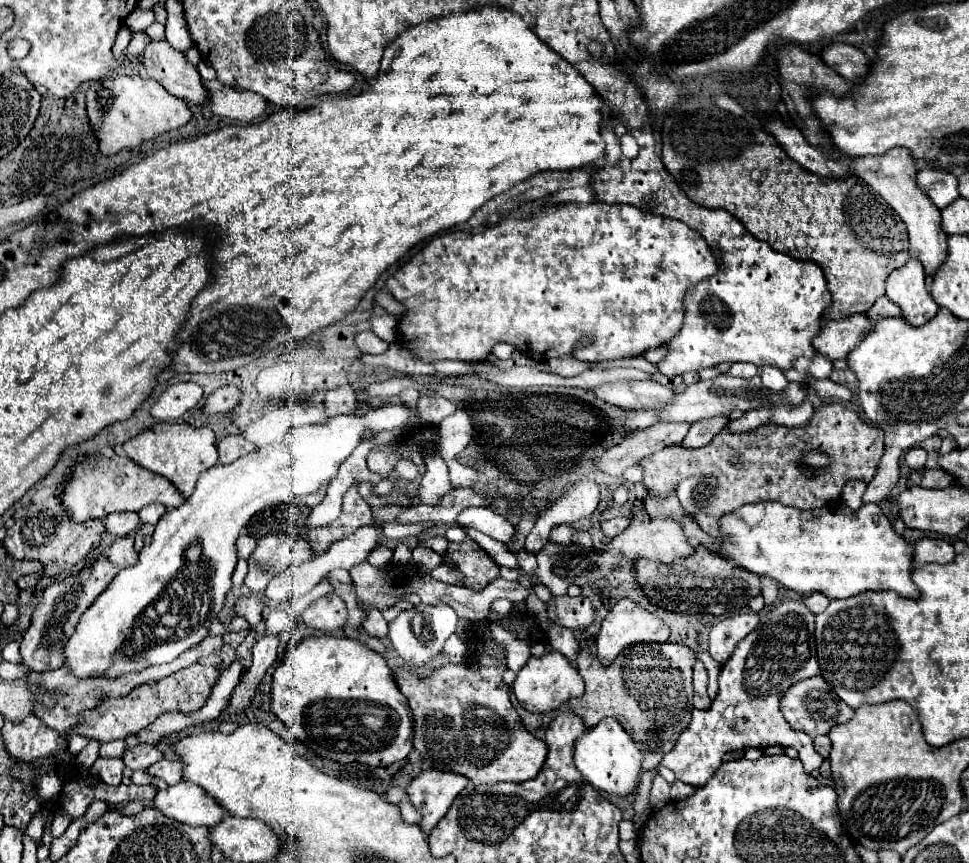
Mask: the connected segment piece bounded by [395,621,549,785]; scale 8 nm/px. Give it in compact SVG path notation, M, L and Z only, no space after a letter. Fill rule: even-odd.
M477 621L471 627L473 635L483 645L483 651L475 655L471 667L465 665L445 665L429 675L419 675L417 671L399 669L395 673L395 681L401 693L407 697L411 711L413 711L413 747L423 755L427 767L439 767L443 771L455 771L471 779L475 785L479 783L497 783L497 781L513 781L521 783L533 779L547 757L547 743L533 737L525 725L521 723L517 711L509 701L509 687L503 683L505 671L505 653L503 649L491 641L489 637L489 623Z

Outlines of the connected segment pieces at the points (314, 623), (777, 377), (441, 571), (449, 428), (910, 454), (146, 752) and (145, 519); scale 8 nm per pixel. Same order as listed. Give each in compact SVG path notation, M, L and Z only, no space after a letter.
M327 593L303 611L303 623L317 631L343 629L347 623L347 605L337 593Z
M763 367L761 369L761 379L763 379L763 385L767 389L773 389L773 391L781 391L787 387L787 379L783 375L781 369L775 369L775 367Z
M440 564L429 573L435 579L448 584L453 583L452 579L454 579L454 583L459 585L463 578L463 575L455 567L447 566L447 564Z
M459 407L451 417L439 423L439 433L441 433L441 445L439 445L441 457L445 459L445 463L451 463L455 461L455 455L465 449L465 445L473 435L471 415L465 415L465 409Z
M913 447L907 451L905 455L905 461L911 469L923 469L925 467L925 461L927 461L927 451L921 449L921 447Z
M141 743L137 745L135 749L127 751L123 755L123 761L125 761L125 767L137 771L137 769L147 769L151 767L153 763L157 763L159 759L165 757L165 751L161 751L157 747L157 743Z
M147 505L147 507L143 507L143 509L139 511L141 523L151 523L151 525L155 525L165 511L167 511L167 509L165 509L163 505Z

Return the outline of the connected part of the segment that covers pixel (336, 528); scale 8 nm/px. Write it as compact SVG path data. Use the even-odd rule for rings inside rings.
M353 485L345 497L343 497L343 507L341 515L327 527L319 531L319 543L315 543L315 531L309 533L309 545L311 545L311 555L317 557L321 551L325 551L335 539L345 539L347 535L353 535L359 527L371 525L373 515L371 507L363 501L363 497L357 493L357 485Z

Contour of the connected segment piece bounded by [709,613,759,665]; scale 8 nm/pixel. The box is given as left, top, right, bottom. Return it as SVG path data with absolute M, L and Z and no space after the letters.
M741 613L729 619L723 619L719 623L711 625L709 631L709 653L711 657L723 665L731 653L735 651L737 643L741 639L745 639L759 623L759 615L757 613Z

